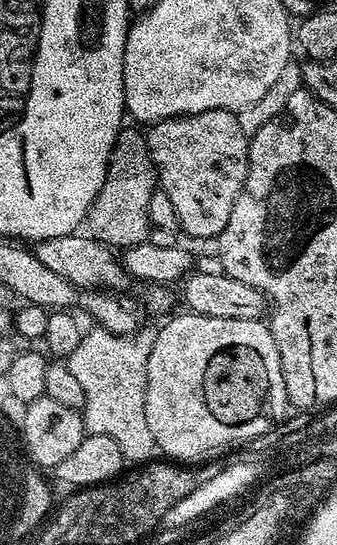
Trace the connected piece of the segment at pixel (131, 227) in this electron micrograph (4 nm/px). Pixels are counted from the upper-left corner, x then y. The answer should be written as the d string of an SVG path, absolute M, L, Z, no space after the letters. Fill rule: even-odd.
M122 126L117 135L105 180L87 216L88 234L110 249L124 249L148 240L151 224L147 209L151 206L151 193L159 190L159 176L145 136L133 127Z

